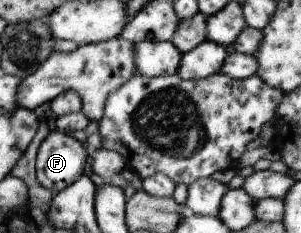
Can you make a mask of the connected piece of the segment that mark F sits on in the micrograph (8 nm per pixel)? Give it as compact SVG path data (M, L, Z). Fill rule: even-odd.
M49 132L36 151L37 183L53 194L59 193L83 174L86 155L86 146L68 134Z

